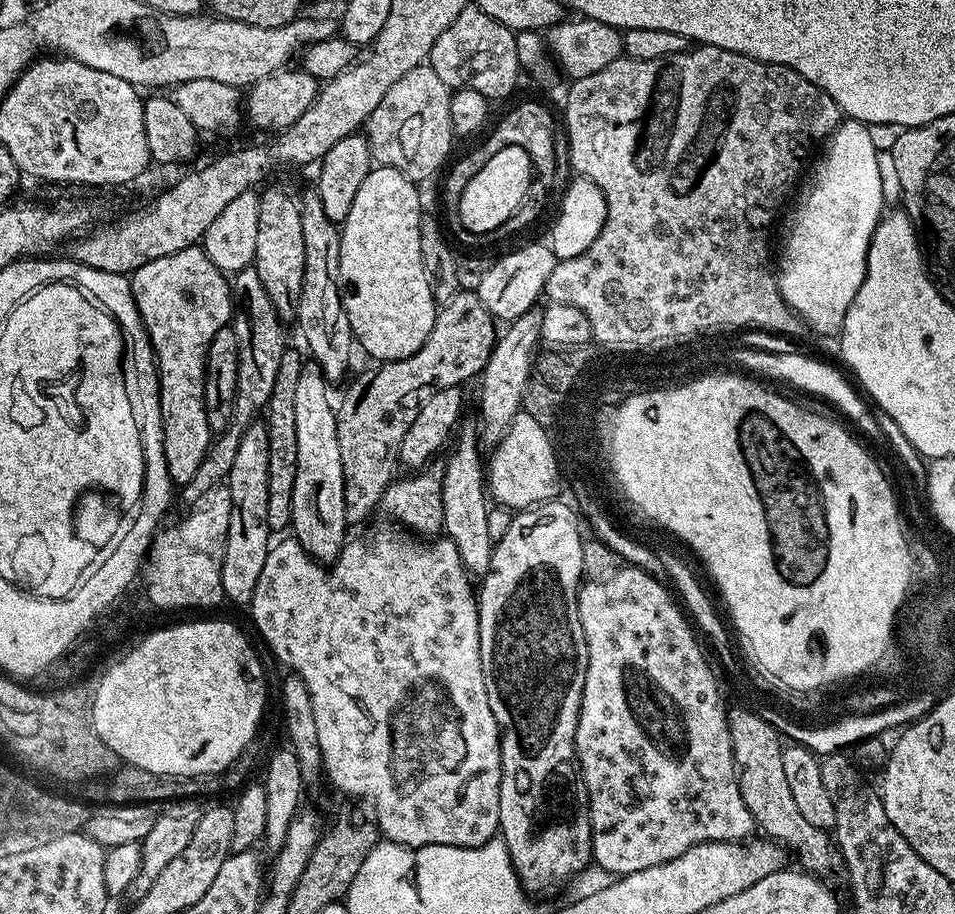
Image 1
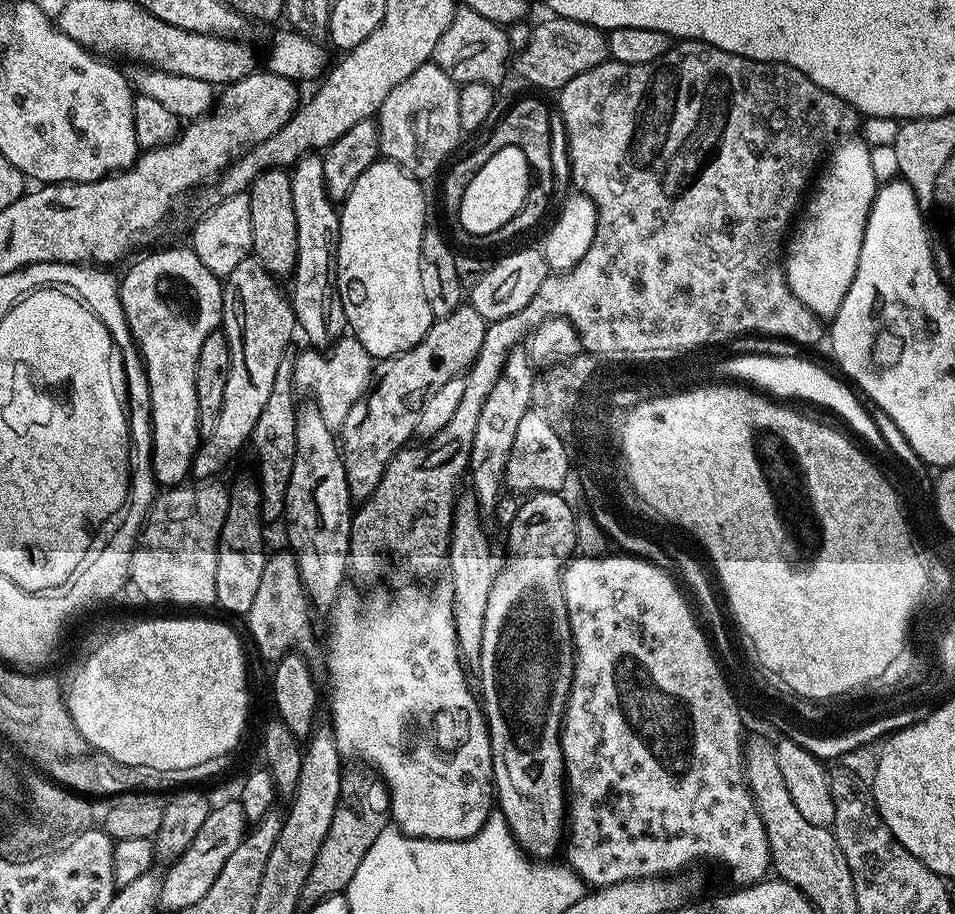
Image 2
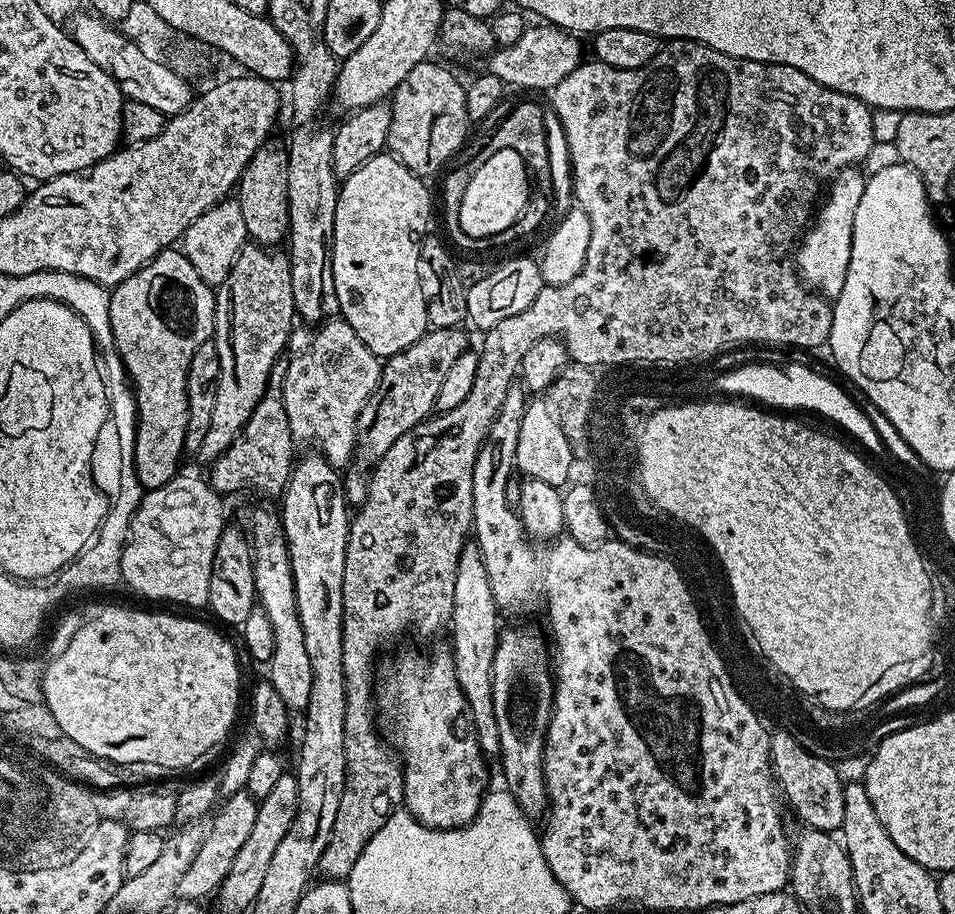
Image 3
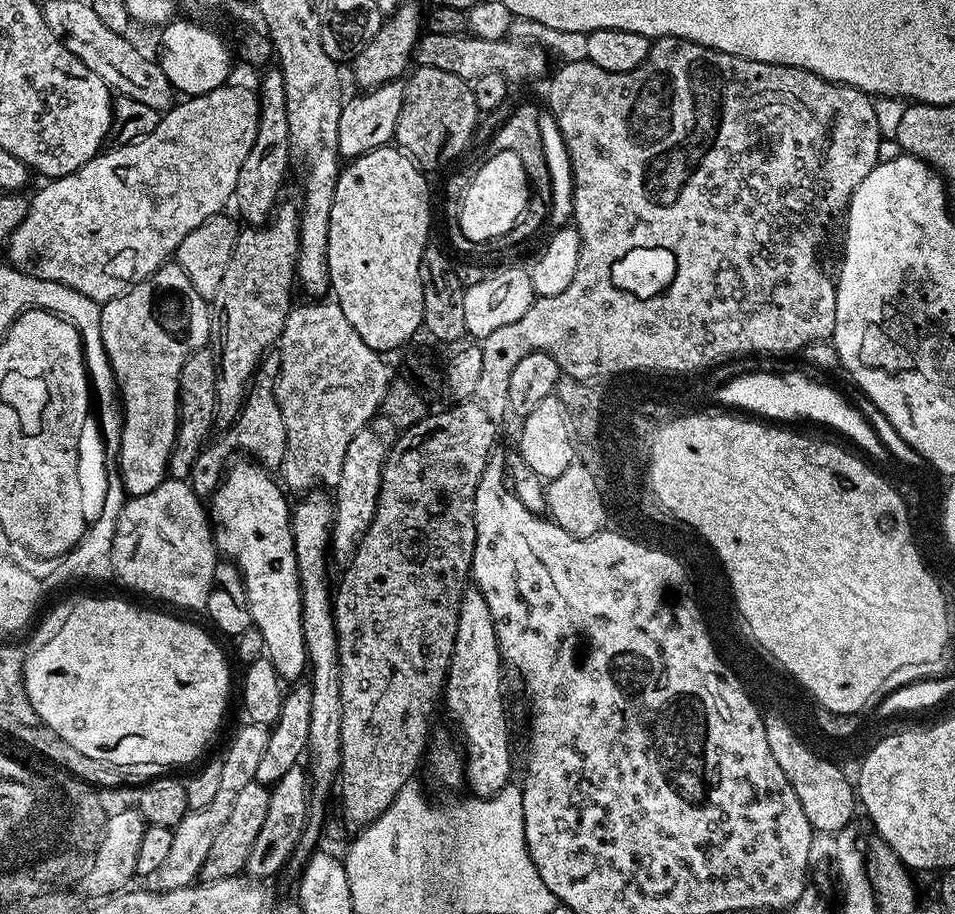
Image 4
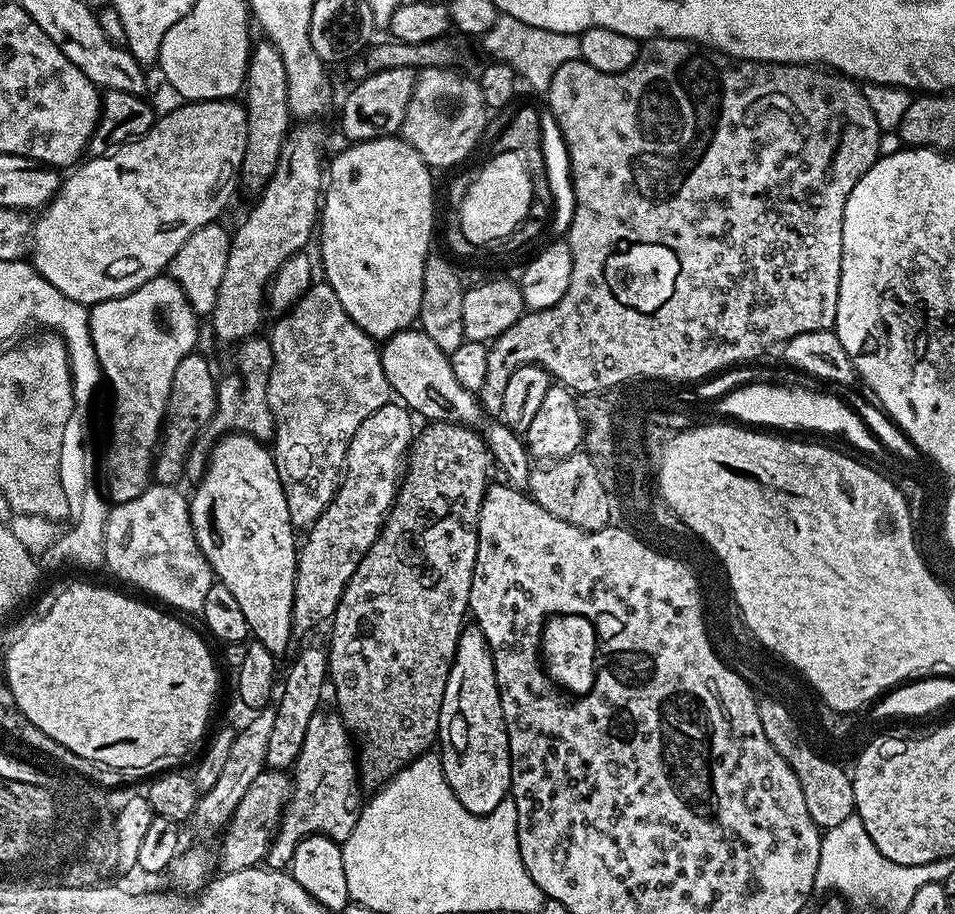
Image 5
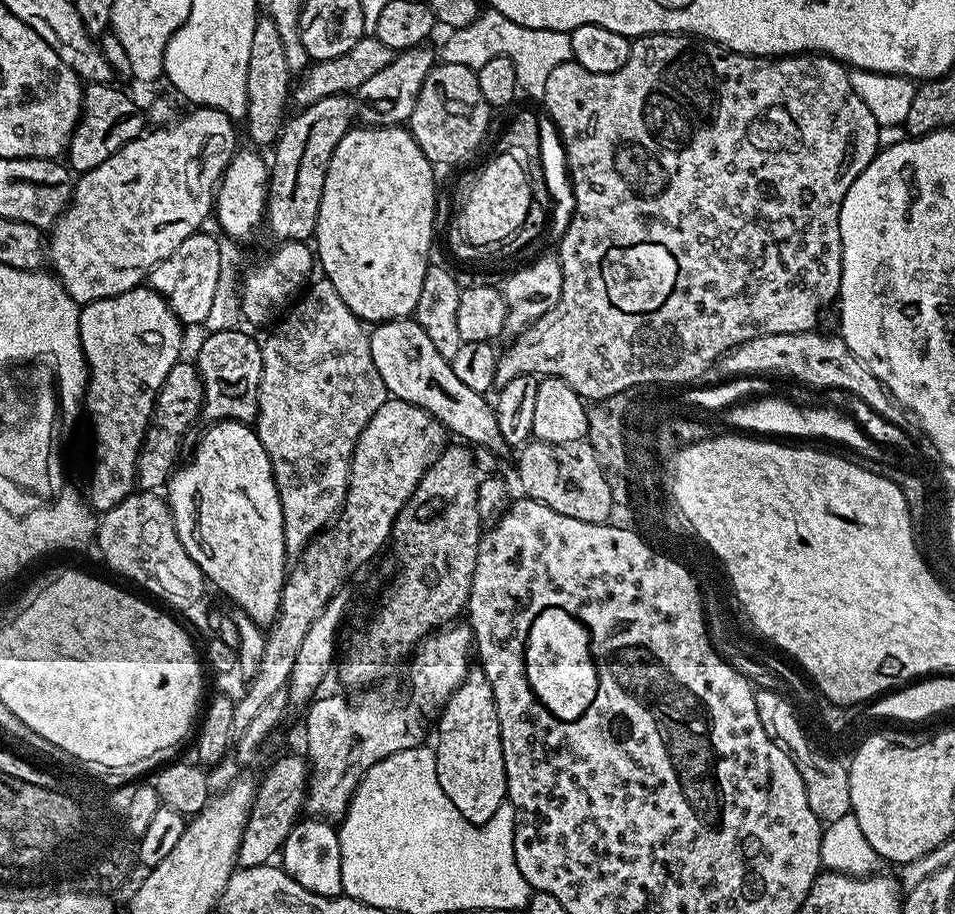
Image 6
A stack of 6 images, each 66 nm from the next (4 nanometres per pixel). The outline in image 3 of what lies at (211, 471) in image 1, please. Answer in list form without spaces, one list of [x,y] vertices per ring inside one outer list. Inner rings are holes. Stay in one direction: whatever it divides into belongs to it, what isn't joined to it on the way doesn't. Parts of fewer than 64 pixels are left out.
[[[249,242],[238,254],[230,274],[226,274],[224,281],[215,289],[216,331],[214,339],[220,359],[218,394],[214,398],[214,410],[210,417],[206,438],[202,438],[202,446],[198,446],[198,450],[194,453],[195,459],[200,459],[205,466],[215,464],[219,456],[226,454],[230,442],[234,442],[242,426],[250,422],[250,414],[254,414],[254,406],[258,406],[266,390],[274,362],[278,357],[285,355],[288,339],[298,320],[294,306],[294,290],[290,287],[291,265],[287,251],[276,246],[261,246],[255,242]]]

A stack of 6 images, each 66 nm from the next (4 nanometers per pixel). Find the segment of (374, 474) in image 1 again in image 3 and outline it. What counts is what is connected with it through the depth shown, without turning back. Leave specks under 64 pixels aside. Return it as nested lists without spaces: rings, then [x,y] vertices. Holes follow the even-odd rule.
[[[463,327],[432,328],[425,332],[414,346],[387,357],[380,369],[380,381],[374,394],[366,402],[356,423],[356,452],[364,460],[375,462],[414,426],[433,415],[438,390],[454,362],[469,347],[468,336]]]

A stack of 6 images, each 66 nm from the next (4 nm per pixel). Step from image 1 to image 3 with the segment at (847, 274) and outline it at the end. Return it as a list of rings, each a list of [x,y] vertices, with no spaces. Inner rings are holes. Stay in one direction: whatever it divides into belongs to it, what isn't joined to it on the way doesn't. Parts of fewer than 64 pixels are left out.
[[[852,166],[845,168],[827,189],[795,253],[794,259],[800,279],[808,285],[809,289],[819,292],[825,298],[839,296],[846,282],[854,234],[854,216],[858,214],[858,202],[862,202],[865,183],[865,173],[860,173],[860,170]]]

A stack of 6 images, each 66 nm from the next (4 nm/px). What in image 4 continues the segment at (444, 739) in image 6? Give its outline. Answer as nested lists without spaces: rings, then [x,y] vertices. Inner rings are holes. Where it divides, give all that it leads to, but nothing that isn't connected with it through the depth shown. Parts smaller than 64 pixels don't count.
[[[475,586],[464,589],[464,597],[458,610],[458,634],[454,634],[454,654],[448,667],[448,683],[444,685],[443,701],[447,704],[448,712],[464,739],[462,756],[466,761],[464,775],[466,788],[476,798],[497,796],[500,791],[513,779],[512,776],[512,732],[508,729],[508,712],[504,709],[504,692],[500,689],[500,647],[498,634],[494,630],[494,618],[490,618],[490,606],[486,606],[486,598]]]

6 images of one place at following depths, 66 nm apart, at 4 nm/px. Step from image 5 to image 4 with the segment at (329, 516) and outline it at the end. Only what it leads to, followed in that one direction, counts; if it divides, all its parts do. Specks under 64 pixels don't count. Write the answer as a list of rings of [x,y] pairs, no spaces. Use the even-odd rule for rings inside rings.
[[[366,426],[362,430],[358,430],[358,434],[354,434],[354,438],[350,438],[350,446],[346,446],[346,458],[342,462],[342,474],[338,478],[336,485],[334,485],[332,538],[330,541],[330,556],[333,561],[341,560],[341,562],[347,562],[352,559],[352,555],[356,552],[356,547],[360,545],[360,540],[366,534],[366,530],[374,518],[374,510],[378,506],[384,459],[388,456],[389,447],[389,441],[387,439],[384,441],[383,434],[375,432],[372,426]]]

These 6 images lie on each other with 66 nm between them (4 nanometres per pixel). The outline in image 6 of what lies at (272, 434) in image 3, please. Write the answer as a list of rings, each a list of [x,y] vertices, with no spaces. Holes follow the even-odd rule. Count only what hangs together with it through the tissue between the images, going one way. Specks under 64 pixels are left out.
[[[239,327],[207,333],[194,355],[204,387],[203,419],[237,420],[251,425],[258,414],[258,386],[262,382],[262,344]]]

